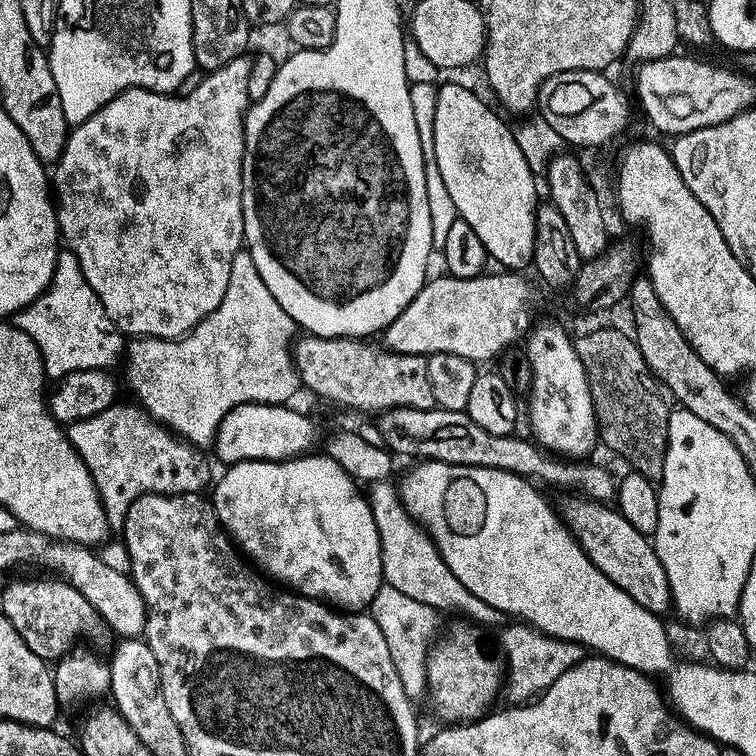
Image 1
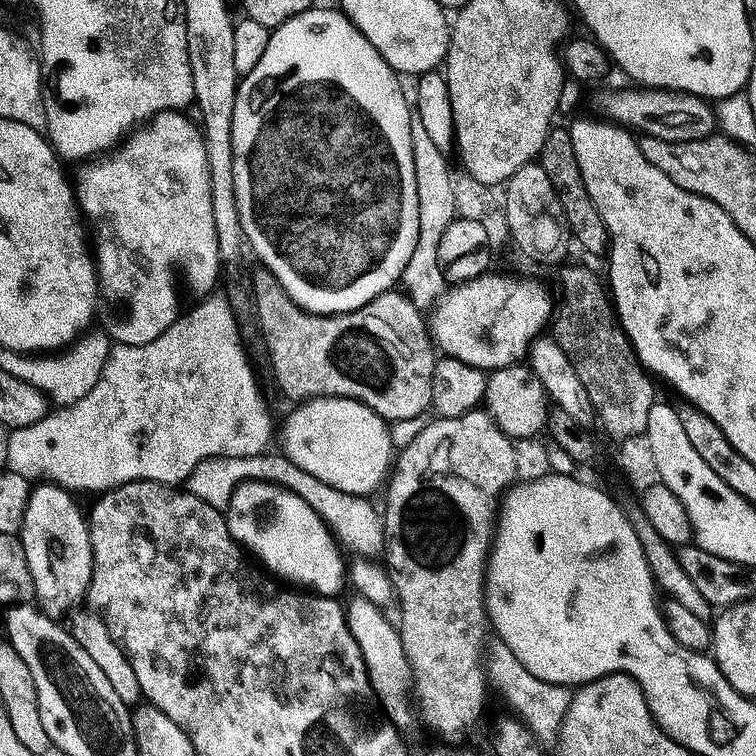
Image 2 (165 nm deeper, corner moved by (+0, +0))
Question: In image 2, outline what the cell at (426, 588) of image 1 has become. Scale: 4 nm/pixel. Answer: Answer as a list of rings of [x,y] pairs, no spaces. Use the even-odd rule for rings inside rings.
[[[265,454],[254,458],[210,458],[202,462],[195,468],[194,474],[186,482],[186,491],[194,498],[202,498],[210,506],[221,510],[227,509],[228,504],[234,498],[240,484],[248,484],[251,480],[262,480],[265,484],[276,484],[279,488],[285,488],[287,492],[292,492],[302,502],[323,518],[328,527],[333,530],[337,539],[358,551],[364,558],[376,558],[385,551],[385,526],[381,511],[372,504],[367,497],[343,494],[340,490],[335,490],[332,486],[324,482],[318,482],[306,470],[294,466],[287,456],[283,454]]]

